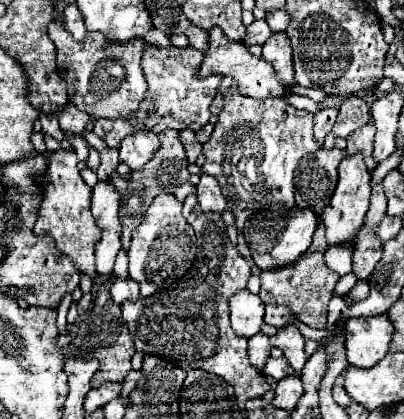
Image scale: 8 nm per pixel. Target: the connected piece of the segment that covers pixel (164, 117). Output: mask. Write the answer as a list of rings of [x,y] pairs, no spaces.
[[[146,42],[144,44],[144,56],[142,56],[142,70],[148,80],[148,90],[144,100],[140,102],[140,108],[132,112],[126,118],[118,120],[106,120],[96,118],[92,132],[100,136],[110,148],[118,148],[120,142],[138,132],[138,130],[150,130],[154,134],[160,134],[162,130],[174,128],[174,130],[200,130],[210,120],[210,104],[214,96],[218,94],[218,86],[222,76],[206,76],[200,78],[198,70],[202,66],[204,54],[194,50],[192,46],[176,48],[176,46],[156,46]]]

